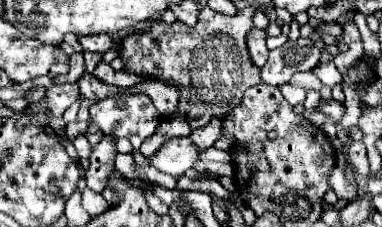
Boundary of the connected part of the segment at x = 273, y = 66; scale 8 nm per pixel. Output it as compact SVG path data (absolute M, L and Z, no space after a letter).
M299 37L297 41L287 41L283 47L269 51L269 59L261 69L263 83L283 85L297 71L311 71L317 67L321 51L313 45L309 37Z

